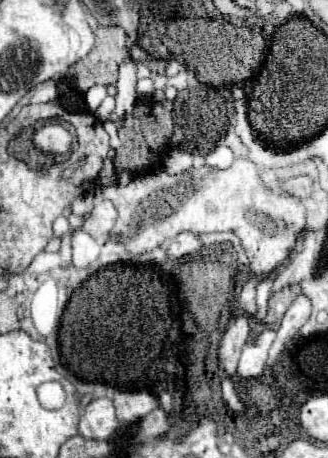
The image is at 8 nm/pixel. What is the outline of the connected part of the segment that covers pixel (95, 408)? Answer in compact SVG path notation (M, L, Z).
M96 398L86 406L78 424L78 434L86 440L110 440L118 428L120 422L112 400Z

